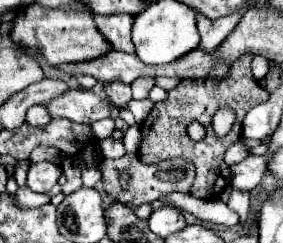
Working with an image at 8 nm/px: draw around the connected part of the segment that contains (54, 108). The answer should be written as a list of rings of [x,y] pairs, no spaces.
[[[66,90],[44,104],[50,116],[64,116],[72,122],[94,122],[110,116],[108,104],[90,90]]]

